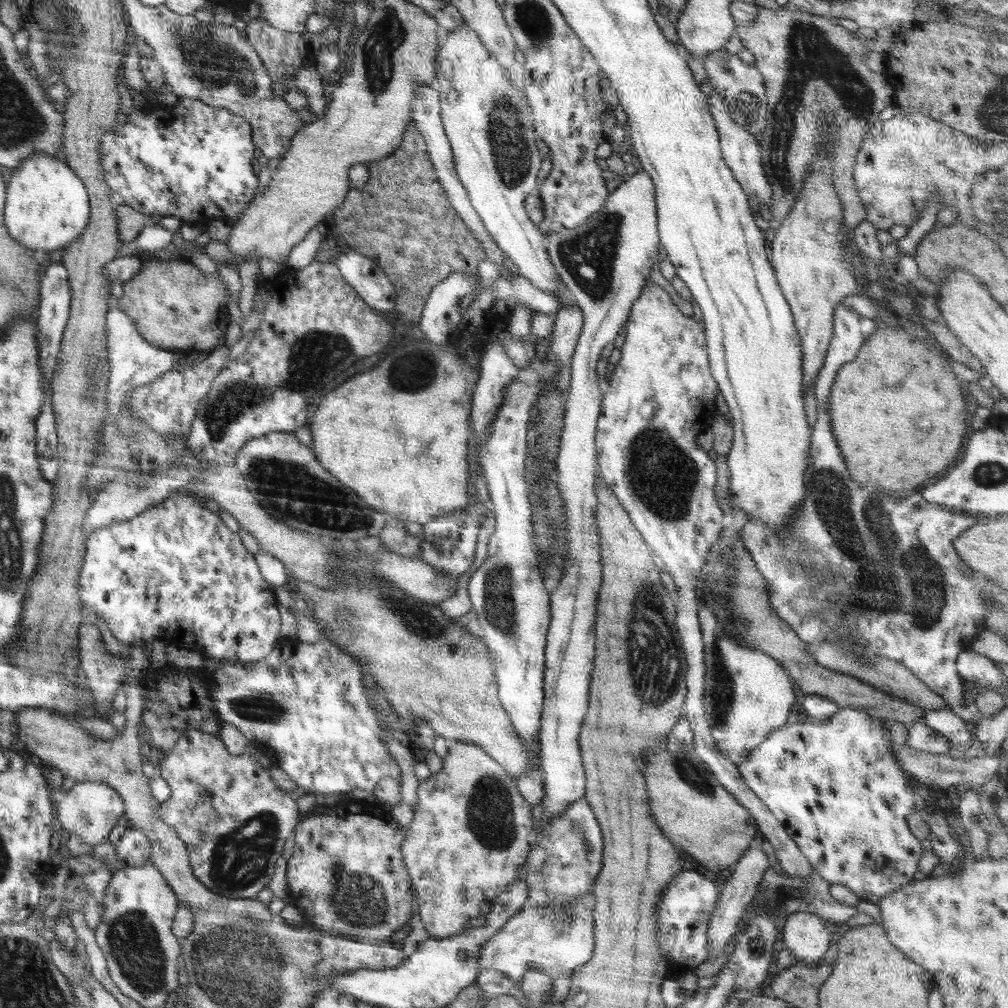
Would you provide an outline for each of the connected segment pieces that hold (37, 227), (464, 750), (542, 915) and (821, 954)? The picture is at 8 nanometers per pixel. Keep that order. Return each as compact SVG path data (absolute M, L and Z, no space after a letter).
M38 153L22 159L11 171L5 222L19 244L35 250L65 249L82 235L88 226L92 206L88 190L70 166L56 157Z
M453 742L443 758L442 770L418 784L413 822L404 828L401 852L417 898L420 920L429 937L446 938L472 927L470 918L486 916L494 899L506 891L531 850L532 806L516 790L514 778L475 745Z
M590 884L584 895L578 895L574 907L568 909L570 920L563 918L562 907L524 906L512 916L499 932L496 932L480 950L480 970L494 969L510 978L514 985L521 984L524 972L530 968L539 969L550 978L571 977L576 968L584 966L593 954L594 935L592 910L594 910L594 884Z
M805 911L787 916L779 939L795 963L815 964L824 960L832 937L827 919Z

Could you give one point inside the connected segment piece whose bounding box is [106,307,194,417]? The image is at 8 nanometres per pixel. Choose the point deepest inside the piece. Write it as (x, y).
(133, 362)

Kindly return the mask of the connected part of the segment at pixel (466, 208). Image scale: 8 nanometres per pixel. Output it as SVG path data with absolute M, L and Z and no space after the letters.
M420 83L418 85L418 91L412 97L412 120L414 120L416 128L424 137L429 160L436 171L437 179L442 183L442 187L446 191L446 198L452 203L458 215L462 217L462 221L470 228L474 237L477 238L480 245L485 249L486 259L502 264L503 253L495 246L494 240L489 236L489 233L483 226L480 216L474 210L474 206L472 206L470 198L468 198L468 194L464 190L464 186L462 186L462 182L456 172L452 147L446 136L443 122L441 121L440 91L436 85L428 85L428 83Z

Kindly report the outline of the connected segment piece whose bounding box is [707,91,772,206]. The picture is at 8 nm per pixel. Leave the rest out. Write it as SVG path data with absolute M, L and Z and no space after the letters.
M713 91L707 98L709 111L719 132L719 144L724 162L730 167L734 178L748 195L748 198L749 196L753 199L756 198L761 202L761 205L768 206L770 197L772 197L772 188L770 188L768 180L766 180L764 168L762 168L760 142L754 138L755 135L749 133L747 128L740 126L730 117L728 105L726 105L724 97L720 95L720 91Z

